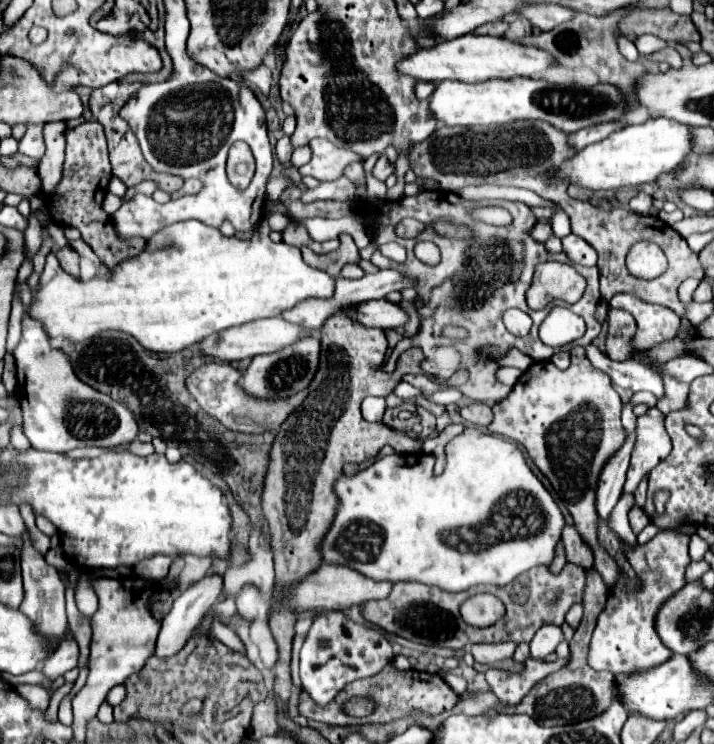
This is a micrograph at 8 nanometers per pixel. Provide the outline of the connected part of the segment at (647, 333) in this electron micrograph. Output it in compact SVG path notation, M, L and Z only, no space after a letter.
M616 294L610 300L610 306L626 310L636 318L638 330L632 338L632 346L636 346L636 350L650 350L652 346L682 334L680 318L668 308L646 304L630 294Z

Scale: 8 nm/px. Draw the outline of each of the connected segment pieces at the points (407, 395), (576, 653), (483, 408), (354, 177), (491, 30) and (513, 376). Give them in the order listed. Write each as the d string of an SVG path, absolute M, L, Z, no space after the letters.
M398 382L396 388L392 390L392 394L396 394L396 396L402 398L402 400L410 400L410 398L420 396L420 392L418 392L414 386L410 386L408 382Z
M586 570L586 588L584 588L584 618L578 626L578 630L574 632L574 638L570 642L570 654L572 660L568 666L564 666L562 670L546 676L544 680L540 680L524 698L518 706L514 708L506 708L502 712L506 714L528 714L532 716L538 724L544 726L564 726L564 724L576 724L582 720L588 720L592 716L598 716L600 712L604 712L610 702L612 702L612 674L610 672L596 672L588 666L586 656L588 656L588 644L590 644L590 636L592 630L596 626L596 618L598 614L604 610L608 600L608 586L602 582L600 574L596 570Z
M472 402L460 410L460 416L474 426L488 426L492 420L492 408L484 402Z
M354 162L346 168L344 172L354 184L364 184L364 170L362 170L362 162Z
M492 22L492 24L484 24L476 30L476 34L492 34L492 36L504 36L508 30L508 24L506 22Z
M500 368L498 370L498 380L508 384L508 386L514 386L516 380L520 378L520 374L522 374L522 370L518 370L518 368Z

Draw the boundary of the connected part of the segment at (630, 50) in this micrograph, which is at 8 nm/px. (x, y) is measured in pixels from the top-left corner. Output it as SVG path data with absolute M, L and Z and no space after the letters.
M618 36L618 50L620 50L620 54L622 54L626 60L630 60L630 62L634 62L634 60L640 58L634 42L628 40L626 36Z

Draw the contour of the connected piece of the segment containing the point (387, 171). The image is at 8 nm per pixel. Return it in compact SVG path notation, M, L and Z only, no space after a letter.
M380 156L378 162L376 162L376 166L374 166L374 176L378 180L386 180L390 174L394 174L394 164L388 162L386 156Z

